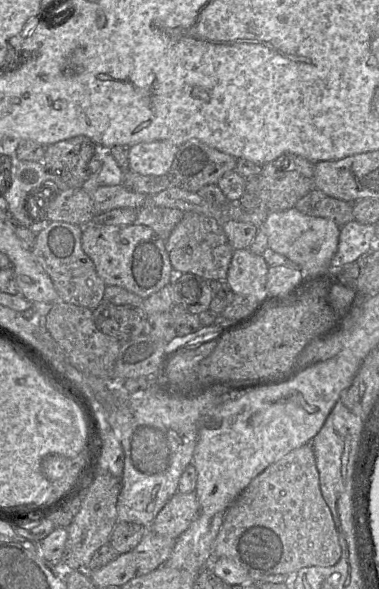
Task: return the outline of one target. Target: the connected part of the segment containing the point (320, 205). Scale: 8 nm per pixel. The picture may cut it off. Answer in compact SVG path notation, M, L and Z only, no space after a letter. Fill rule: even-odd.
M317 188L302 197L295 207L306 215L330 219L339 227L354 221L353 203L328 196Z

